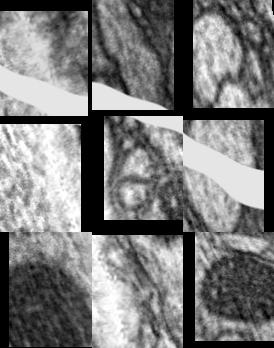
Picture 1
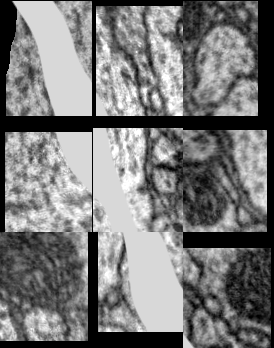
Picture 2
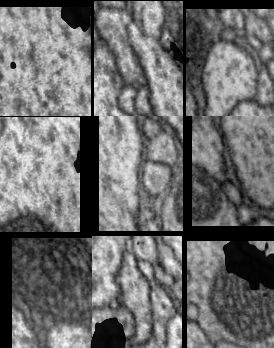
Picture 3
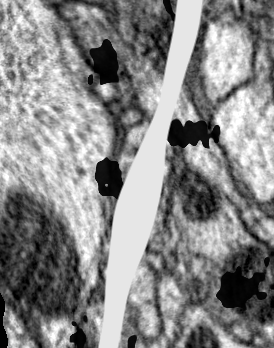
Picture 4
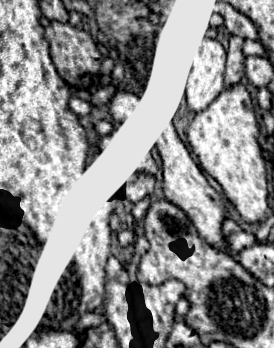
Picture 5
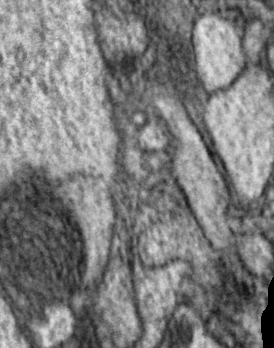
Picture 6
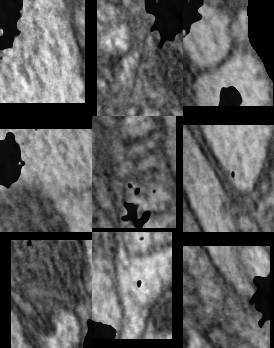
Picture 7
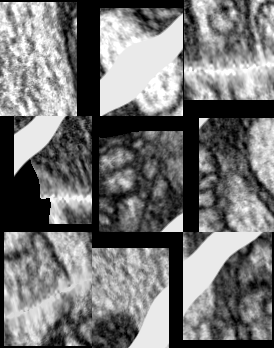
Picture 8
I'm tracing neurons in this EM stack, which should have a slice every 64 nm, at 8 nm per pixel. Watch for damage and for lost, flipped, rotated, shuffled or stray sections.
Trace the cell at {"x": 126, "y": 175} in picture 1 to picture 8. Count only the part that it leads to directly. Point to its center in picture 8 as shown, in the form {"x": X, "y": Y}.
{"x": 264, "y": 257}

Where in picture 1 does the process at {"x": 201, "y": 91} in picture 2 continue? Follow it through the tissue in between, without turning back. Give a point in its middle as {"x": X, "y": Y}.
{"x": 213, "y": 46}

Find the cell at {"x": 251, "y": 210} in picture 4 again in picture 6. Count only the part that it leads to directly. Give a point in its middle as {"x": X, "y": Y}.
{"x": 253, "y": 224}

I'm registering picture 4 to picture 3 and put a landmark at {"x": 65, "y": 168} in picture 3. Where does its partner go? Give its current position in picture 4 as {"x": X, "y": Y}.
{"x": 44, "y": 152}

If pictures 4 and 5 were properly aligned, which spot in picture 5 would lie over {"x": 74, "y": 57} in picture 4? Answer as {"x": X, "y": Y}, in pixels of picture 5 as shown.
{"x": 53, "y": 77}

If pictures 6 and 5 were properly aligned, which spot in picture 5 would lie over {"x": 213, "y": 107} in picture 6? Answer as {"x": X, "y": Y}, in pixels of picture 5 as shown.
{"x": 197, "y": 122}

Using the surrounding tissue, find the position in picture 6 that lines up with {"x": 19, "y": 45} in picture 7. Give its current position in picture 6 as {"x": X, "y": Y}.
{"x": 40, "y": 62}

